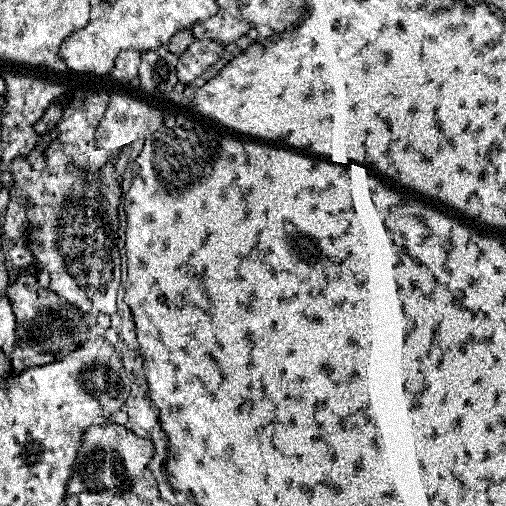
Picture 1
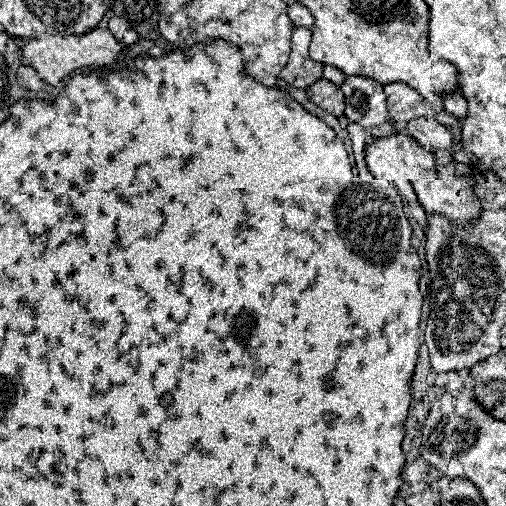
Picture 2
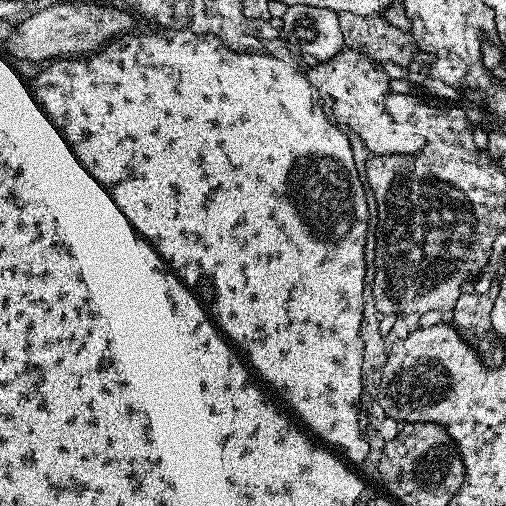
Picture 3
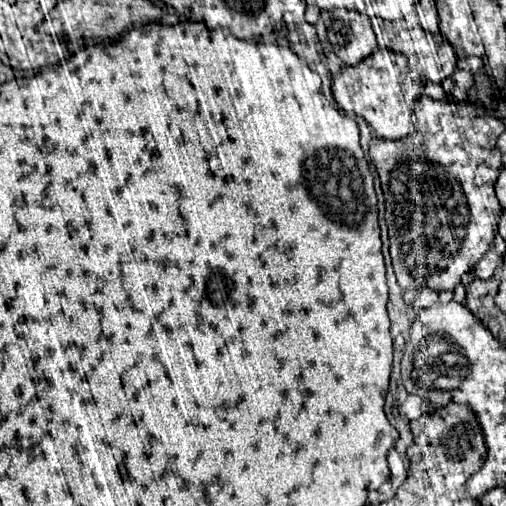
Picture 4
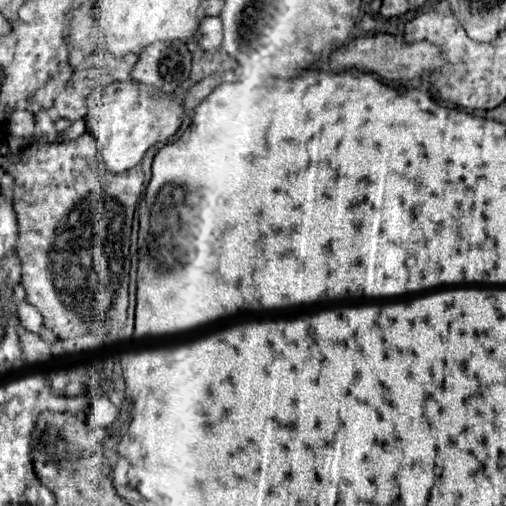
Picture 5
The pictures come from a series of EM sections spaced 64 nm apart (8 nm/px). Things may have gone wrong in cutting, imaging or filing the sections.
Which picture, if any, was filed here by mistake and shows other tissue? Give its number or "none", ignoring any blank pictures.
none

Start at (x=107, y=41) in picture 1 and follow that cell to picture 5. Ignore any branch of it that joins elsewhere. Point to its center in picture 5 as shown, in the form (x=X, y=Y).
(x=147, y=0)

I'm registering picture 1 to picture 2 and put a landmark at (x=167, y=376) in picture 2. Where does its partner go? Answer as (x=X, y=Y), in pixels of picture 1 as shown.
(x=409, y=299)

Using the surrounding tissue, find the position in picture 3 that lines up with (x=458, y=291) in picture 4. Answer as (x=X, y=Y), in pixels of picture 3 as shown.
(x=454, y=303)

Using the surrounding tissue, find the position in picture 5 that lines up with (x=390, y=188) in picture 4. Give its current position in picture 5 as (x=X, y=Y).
(x=124, y=224)

